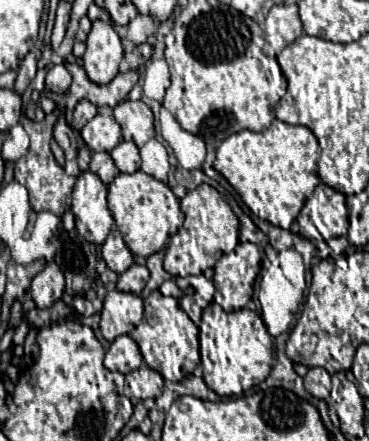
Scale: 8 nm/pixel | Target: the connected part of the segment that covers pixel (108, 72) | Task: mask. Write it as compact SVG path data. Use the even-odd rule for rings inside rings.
M92 21L92 29L86 39L86 53L82 57L84 69L94 83L108 83L118 73L118 65L124 57L122 39L114 21Z

